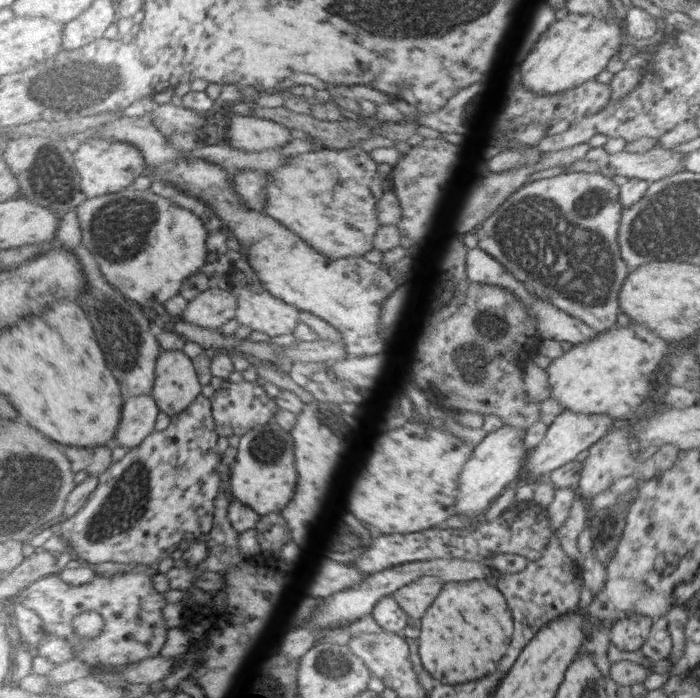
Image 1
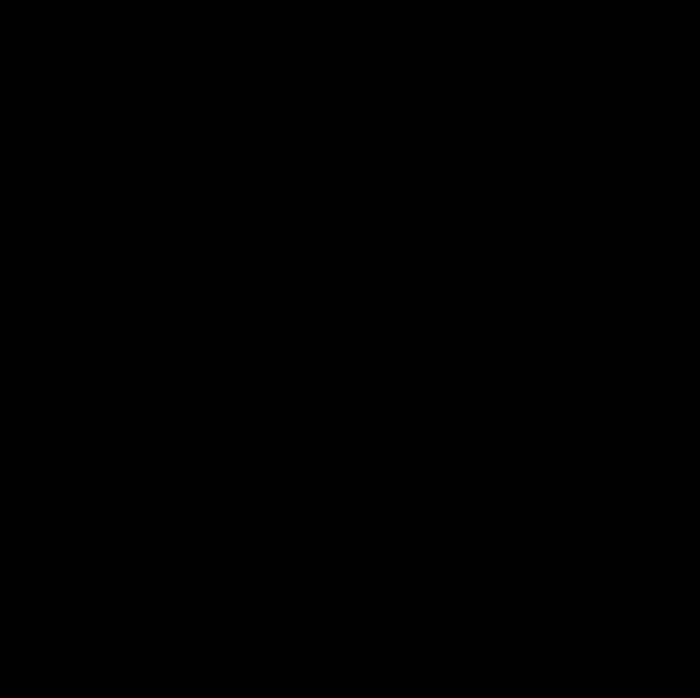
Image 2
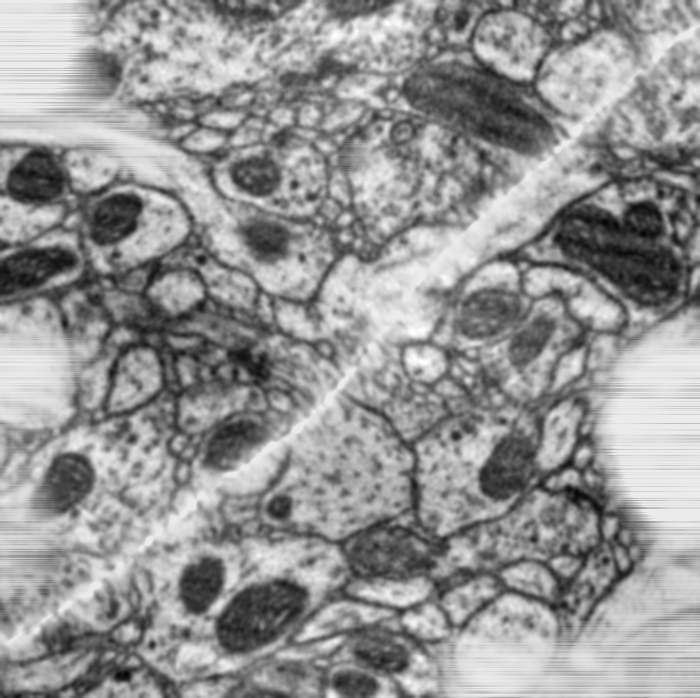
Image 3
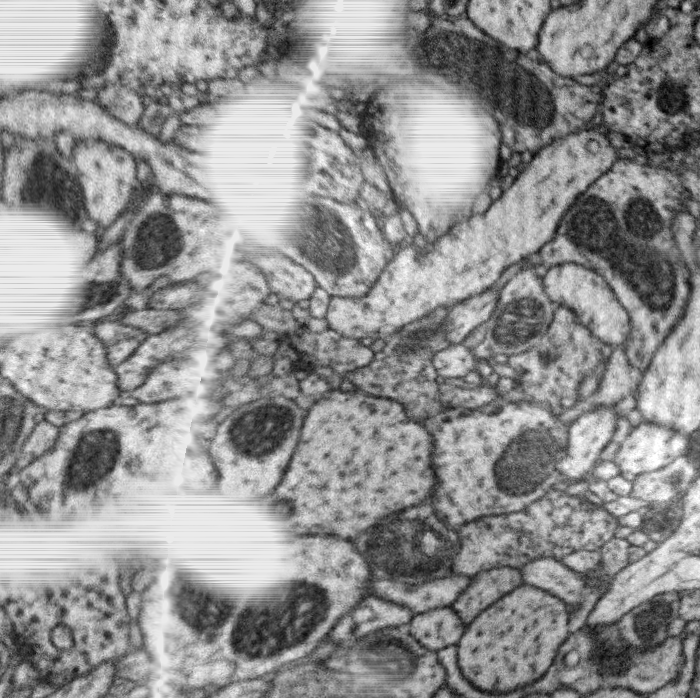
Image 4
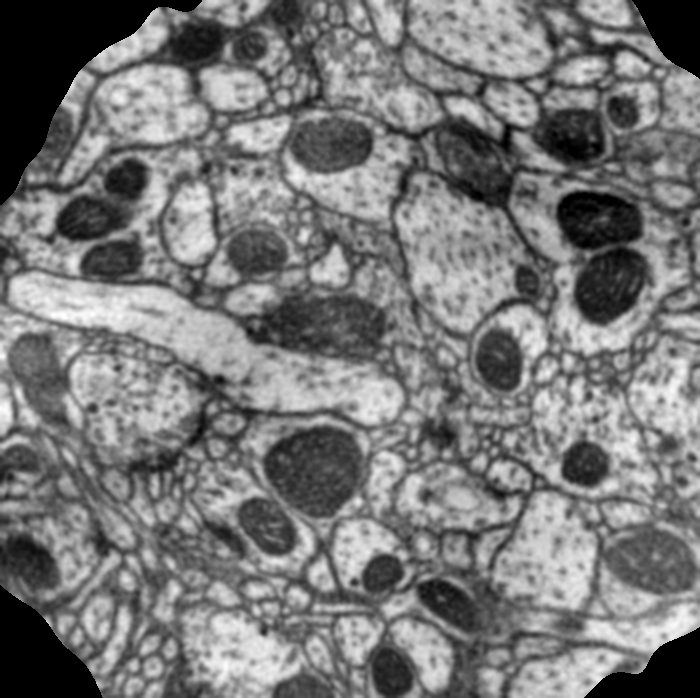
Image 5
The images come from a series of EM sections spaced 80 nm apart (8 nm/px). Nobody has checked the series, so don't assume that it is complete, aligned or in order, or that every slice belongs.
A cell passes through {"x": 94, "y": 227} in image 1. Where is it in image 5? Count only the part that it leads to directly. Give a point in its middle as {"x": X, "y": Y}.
{"x": 369, "y": 560}

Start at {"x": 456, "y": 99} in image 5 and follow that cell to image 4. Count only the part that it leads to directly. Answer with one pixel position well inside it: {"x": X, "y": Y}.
{"x": 436, "y": 594}

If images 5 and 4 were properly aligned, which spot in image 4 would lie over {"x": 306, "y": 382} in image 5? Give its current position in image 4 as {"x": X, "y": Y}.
{"x": 397, "y": 297}

